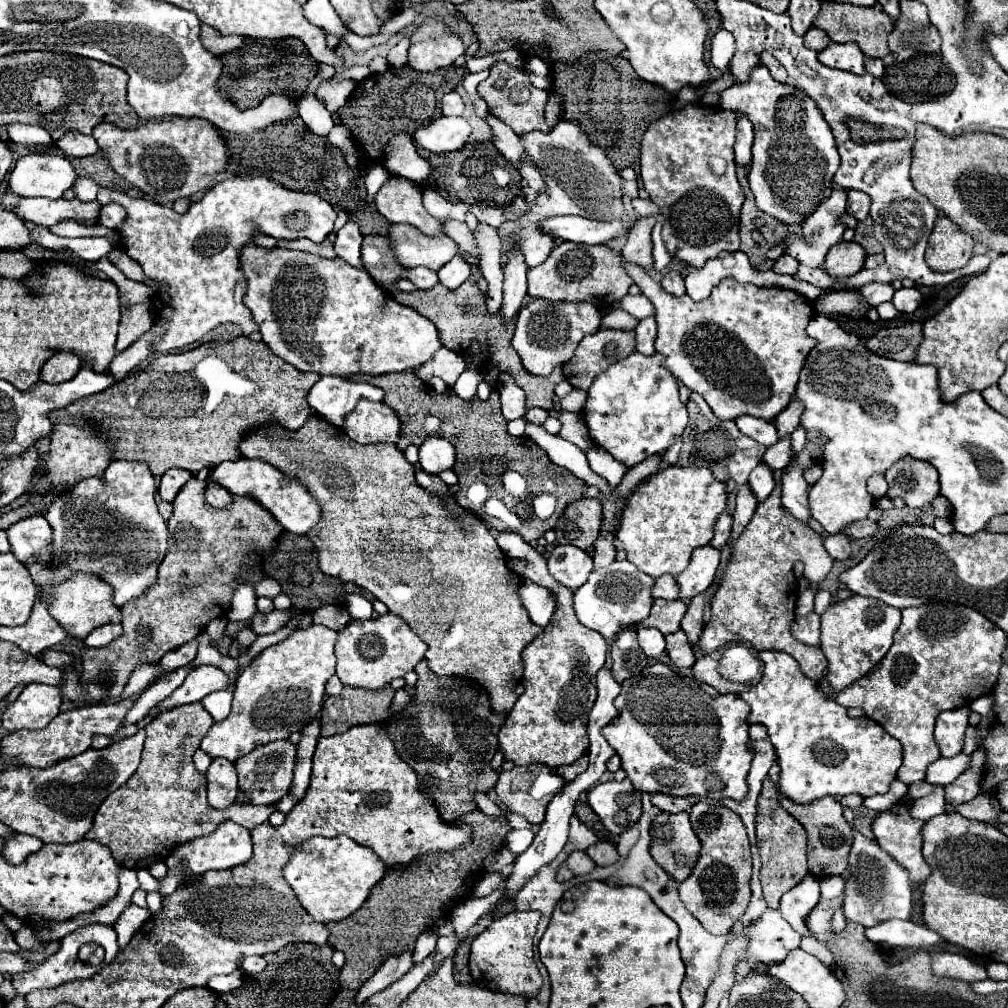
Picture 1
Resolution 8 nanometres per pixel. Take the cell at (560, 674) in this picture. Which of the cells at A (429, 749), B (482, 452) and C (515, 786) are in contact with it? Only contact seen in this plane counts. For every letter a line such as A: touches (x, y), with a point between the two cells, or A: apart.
A: touches (499, 730)
B: touches (523, 538)
C: touches (537, 763)

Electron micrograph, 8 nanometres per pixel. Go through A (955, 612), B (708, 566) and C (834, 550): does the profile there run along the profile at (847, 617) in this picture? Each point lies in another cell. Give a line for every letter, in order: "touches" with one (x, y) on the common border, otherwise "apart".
A: touches (880, 659)
B: apart
C: apart

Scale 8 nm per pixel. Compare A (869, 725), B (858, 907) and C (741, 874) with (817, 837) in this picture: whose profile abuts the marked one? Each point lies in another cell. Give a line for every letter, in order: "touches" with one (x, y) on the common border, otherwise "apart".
A: touches (807, 802)
B: touches (849, 852)
C: apart

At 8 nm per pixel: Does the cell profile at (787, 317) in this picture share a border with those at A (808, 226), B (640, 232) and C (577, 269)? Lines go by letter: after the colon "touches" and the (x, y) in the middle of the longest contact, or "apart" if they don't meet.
A: apart
B: touches (634, 262)
C: touches (625, 270)

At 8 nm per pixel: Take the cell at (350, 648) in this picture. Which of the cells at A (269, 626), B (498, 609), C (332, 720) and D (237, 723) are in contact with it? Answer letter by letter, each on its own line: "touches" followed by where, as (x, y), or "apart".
A: apart
B: touches (412, 630)
C: touches (365, 688)
D: touches (334, 652)

